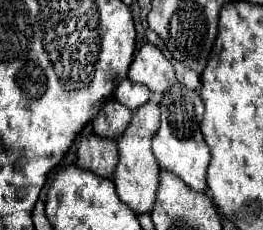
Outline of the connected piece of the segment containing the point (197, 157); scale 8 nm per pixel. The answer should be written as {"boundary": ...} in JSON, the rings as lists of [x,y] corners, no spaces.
{"boundary":[[[183,85],[171,87],[163,95],[161,107],[161,127],[153,137],[153,153],[159,161],[161,169],[179,175],[181,181],[187,183],[189,189],[203,193],[207,189],[207,165],[209,165],[209,149],[201,133],[201,117],[203,117],[203,101],[197,91],[191,91]]]}

